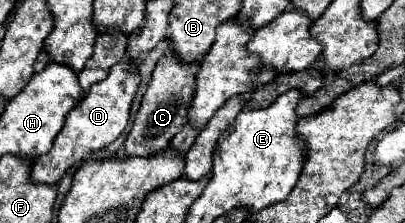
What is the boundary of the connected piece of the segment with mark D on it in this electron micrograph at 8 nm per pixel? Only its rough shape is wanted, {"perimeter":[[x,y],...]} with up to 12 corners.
{"perimeter":[[129,63],[67,113],[31,179],[57,185],[129,123],[141,77]]}

